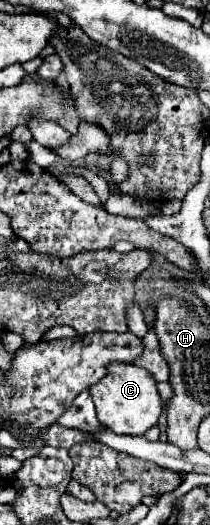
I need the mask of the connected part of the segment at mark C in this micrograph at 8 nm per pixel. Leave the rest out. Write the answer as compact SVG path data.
M113 363L107 367L107 375L87 389L93 397L99 423L121 435L143 435L157 425L163 403L157 393L155 379L143 371L143 367L131 363Z

